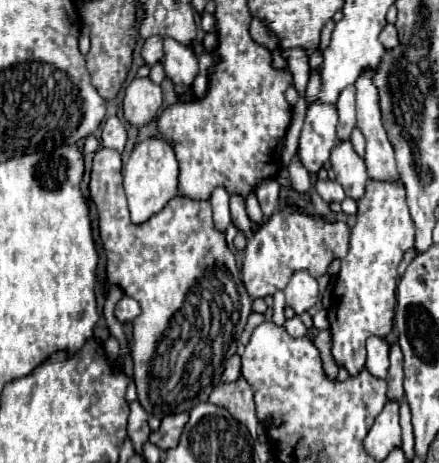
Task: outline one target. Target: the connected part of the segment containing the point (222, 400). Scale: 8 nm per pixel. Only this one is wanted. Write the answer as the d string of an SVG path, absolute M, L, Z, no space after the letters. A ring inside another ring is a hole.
M240 377L234 383L220 383L210 393L210 403L216 403L220 407L226 407L240 423L244 423L252 435L256 435L258 417L256 417L256 403L254 403L254 391L250 383Z

